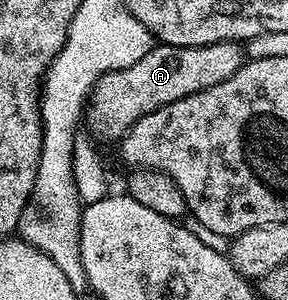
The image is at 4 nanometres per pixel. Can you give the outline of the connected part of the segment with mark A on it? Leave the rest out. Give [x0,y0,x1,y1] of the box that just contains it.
[87,41,247,143]

